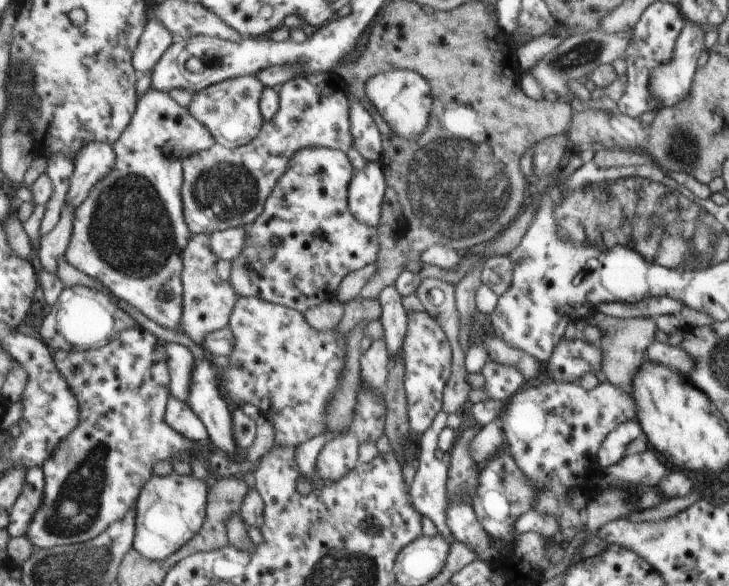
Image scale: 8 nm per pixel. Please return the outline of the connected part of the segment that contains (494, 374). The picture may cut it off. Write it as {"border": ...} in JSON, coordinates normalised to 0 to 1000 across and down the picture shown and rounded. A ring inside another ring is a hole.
{"border":[[[671,614],[661,625],[658,637],[664,645],[663,666],[668,669],[669,679],[683,683],[689,689],[695,689],[717,652],[717,643],[706,626]]]}

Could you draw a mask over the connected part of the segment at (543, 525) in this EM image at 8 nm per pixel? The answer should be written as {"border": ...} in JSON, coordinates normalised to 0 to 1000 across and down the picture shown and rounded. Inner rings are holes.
{"border":[[[728,867],[713,877],[705,891],[705,918],[716,908],[731,906],[739,915],[749,916],[753,923],[761,922],[770,935],[774,935],[775,925],[770,925],[768,898],[759,879],[745,877]]]}

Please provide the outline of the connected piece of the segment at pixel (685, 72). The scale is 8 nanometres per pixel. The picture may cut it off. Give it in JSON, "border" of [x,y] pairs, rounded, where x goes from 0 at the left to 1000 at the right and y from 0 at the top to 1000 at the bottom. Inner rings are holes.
{"border":[[[940,34],[922,89],[922,102],[904,111],[892,125],[889,148],[905,181],[919,183],[931,174],[948,150],[956,99],[963,85],[968,49]]]}

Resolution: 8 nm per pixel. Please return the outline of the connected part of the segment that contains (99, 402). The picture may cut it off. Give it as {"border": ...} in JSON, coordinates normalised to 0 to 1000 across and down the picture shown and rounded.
{"border":[[[188,558],[187,561],[166,567],[166,570],[155,578],[147,590],[114,601],[82,597],[78,599],[74,608],[81,635],[93,648],[95,659],[97,659],[110,684],[112,712],[108,727],[100,734],[92,749],[86,749],[77,761],[77,770],[73,773],[73,778],[58,792],[63,812],[63,845],[60,846],[59,863],[52,870],[37,915],[53,937],[84,932],[84,928],[114,928],[114,925],[132,920],[136,913],[141,913],[155,892],[167,889],[187,863],[191,857],[193,838],[198,836],[199,828],[209,817],[211,795],[218,787],[232,787],[241,780],[255,782],[262,775],[265,775],[265,778],[273,775],[283,782],[289,771],[296,770],[289,756],[273,758],[254,747],[247,737],[235,730],[230,718],[226,717],[230,686],[236,676],[236,645],[232,631],[233,625],[229,618],[232,606],[228,596],[228,584],[215,577],[210,567],[203,567]]]}

